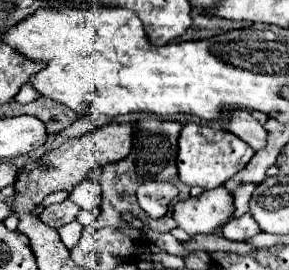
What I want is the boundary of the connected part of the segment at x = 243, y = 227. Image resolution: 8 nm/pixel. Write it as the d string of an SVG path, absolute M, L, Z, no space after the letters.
M250 213L238 217L238 219L232 219L230 223L226 223L226 227L222 227L222 235L226 239L234 239L234 241L242 241L246 237L252 237L260 231L258 223L254 223L254 217Z

